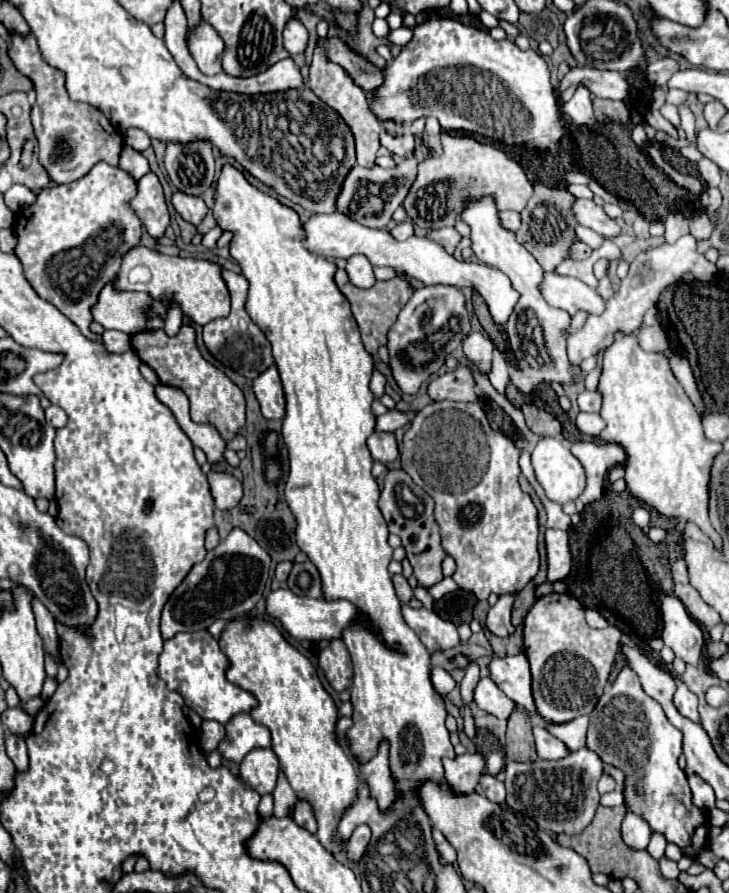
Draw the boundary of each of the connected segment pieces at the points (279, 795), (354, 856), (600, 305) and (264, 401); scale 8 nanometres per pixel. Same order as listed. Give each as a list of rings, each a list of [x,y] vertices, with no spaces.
[[[280,771],[280,779],[278,779],[278,785],[274,789],[274,815],[276,817],[290,817],[294,805],[296,805],[296,793],[292,791],[286,775]]]
[[[360,825],[356,827],[356,831],[352,833],[352,837],[348,839],[344,851],[352,861],[358,861],[362,857],[362,853],[366,851],[366,845],[370,841],[370,827],[368,825]]]
[[[558,273],[544,275],[544,299],[548,305],[568,311],[570,315],[576,315],[578,311],[600,315],[606,309],[606,301],[592,287]]]
[[[272,365],[264,373],[260,373],[252,381],[252,389],[256,393],[256,399],[262,407],[262,415],[266,419],[282,419],[284,417],[286,399],[284,399],[284,391],[282,391],[282,383],[280,383],[276,365]]]

